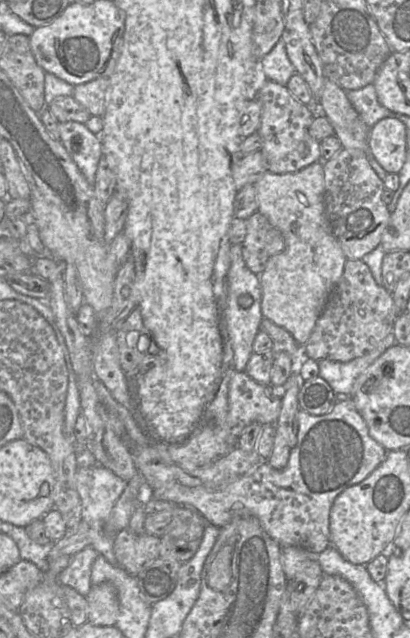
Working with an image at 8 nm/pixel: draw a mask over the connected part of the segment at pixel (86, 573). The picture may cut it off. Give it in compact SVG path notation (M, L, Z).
M93 547L72 555L69 565L58 575L58 582L75 589L86 597L92 588L92 565L99 555L100 553Z

